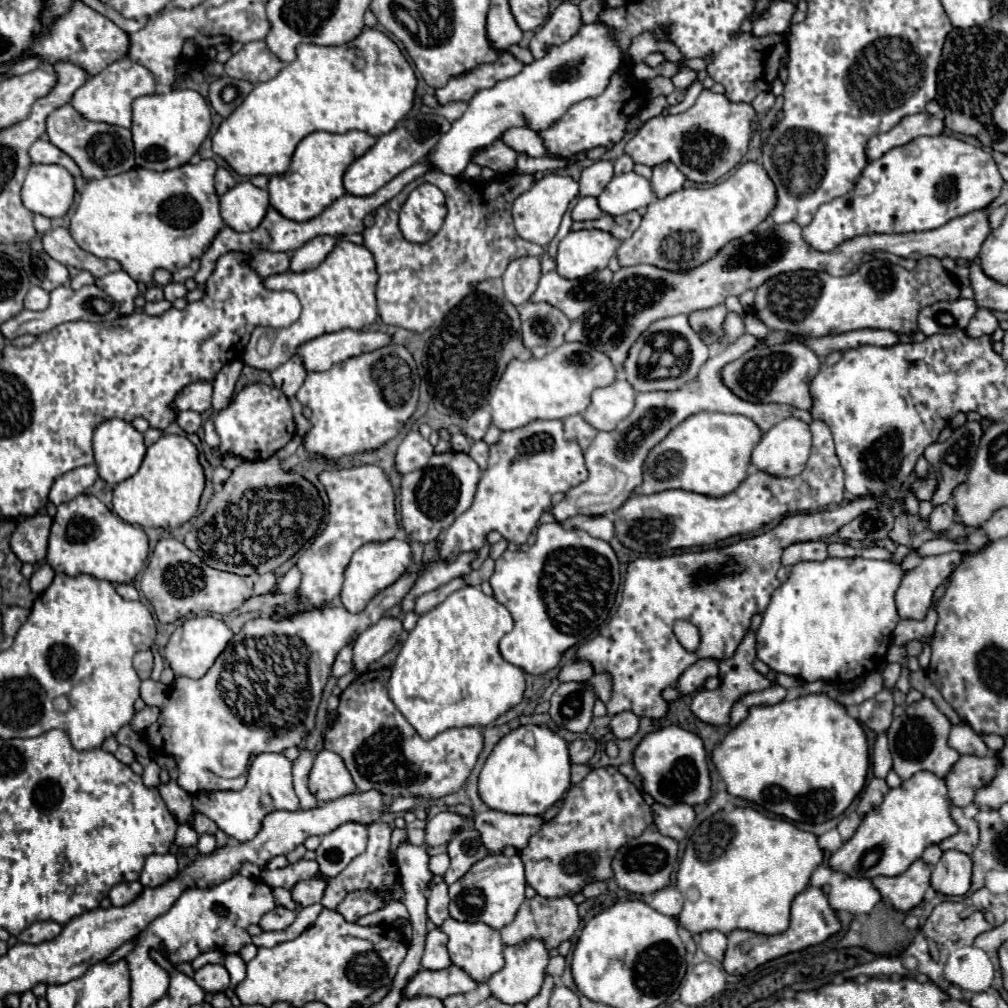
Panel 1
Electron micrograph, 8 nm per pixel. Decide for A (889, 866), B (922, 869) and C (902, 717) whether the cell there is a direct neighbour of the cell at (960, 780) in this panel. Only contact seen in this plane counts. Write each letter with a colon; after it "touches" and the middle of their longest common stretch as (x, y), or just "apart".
A: touches (946, 792)
B: apart
C: touches (952, 766)

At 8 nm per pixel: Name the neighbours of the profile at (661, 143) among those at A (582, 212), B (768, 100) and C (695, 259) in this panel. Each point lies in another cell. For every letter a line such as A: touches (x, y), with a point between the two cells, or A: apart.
A: apart
B: touches (754, 109)
C: touches (725, 177)

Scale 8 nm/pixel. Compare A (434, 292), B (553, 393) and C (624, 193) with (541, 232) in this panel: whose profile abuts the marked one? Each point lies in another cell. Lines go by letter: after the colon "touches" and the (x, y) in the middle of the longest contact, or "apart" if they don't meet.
A: touches (513, 223)
B: apart
C: apart

